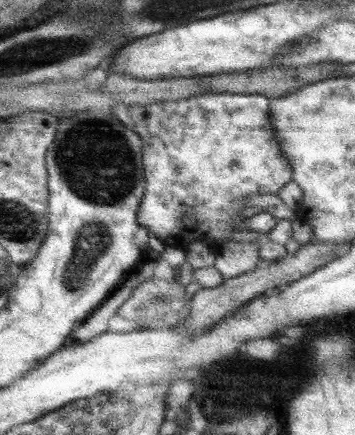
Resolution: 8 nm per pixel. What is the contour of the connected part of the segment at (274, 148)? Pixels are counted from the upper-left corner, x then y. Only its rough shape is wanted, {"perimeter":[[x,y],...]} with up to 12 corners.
{"perimeter":[[260,94],[107,110],[141,139],[136,221],[217,251],[291,180]]}

